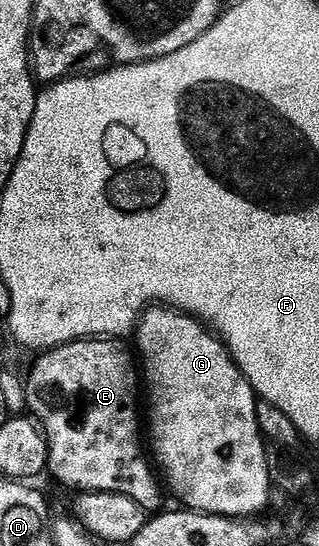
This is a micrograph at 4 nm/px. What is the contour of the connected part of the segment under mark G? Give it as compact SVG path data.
M171 307L143 310L134 330L135 337L135 352L146 386L146 405L148 401L146 437L150 442L151 456L167 488L168 485L172 488L173 495L184 504L181 506L185 510L194 513L233 519L252 519L263 514L260 512L267 507L274 486L268 474L269 450L256 418L258 398L252 384L240 374L223 341L203 321Z

